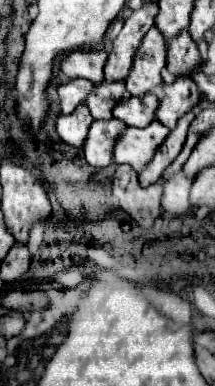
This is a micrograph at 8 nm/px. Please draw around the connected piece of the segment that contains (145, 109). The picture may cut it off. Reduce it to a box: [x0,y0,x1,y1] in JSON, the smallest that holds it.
[113,93,159,127]

